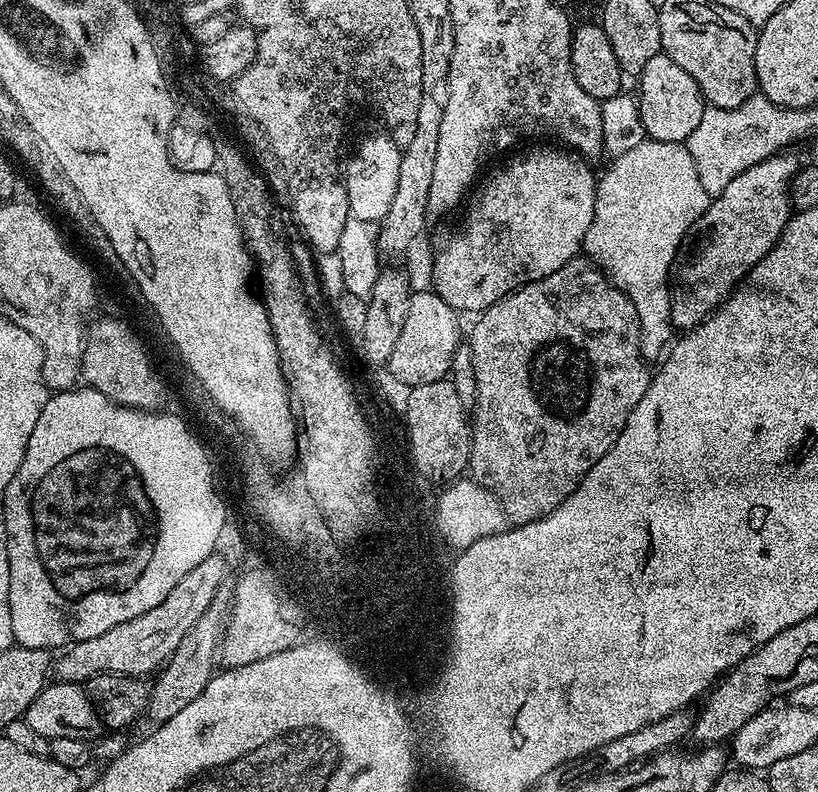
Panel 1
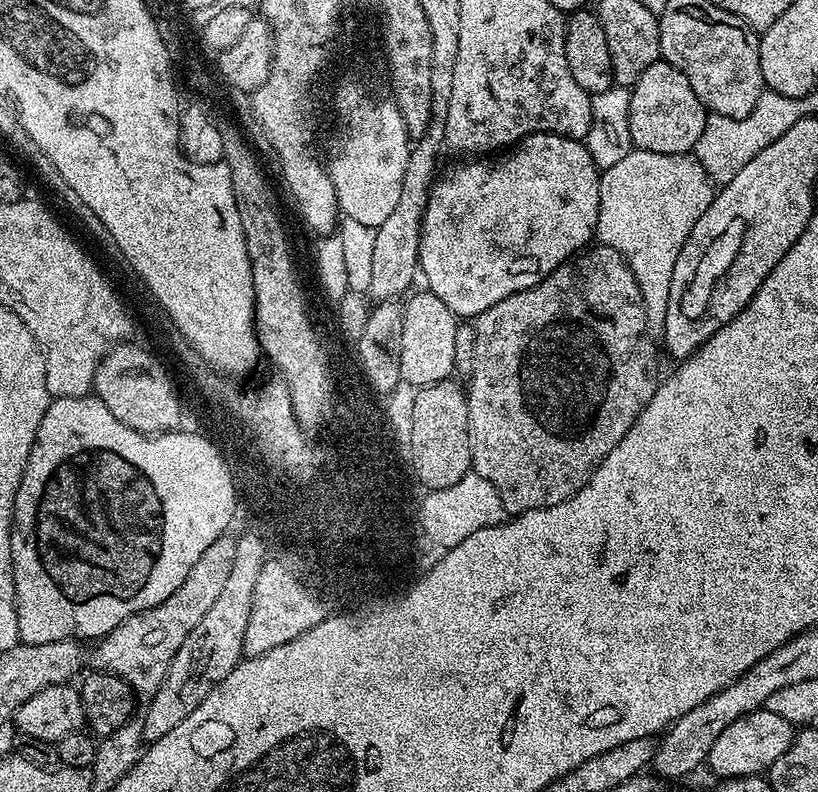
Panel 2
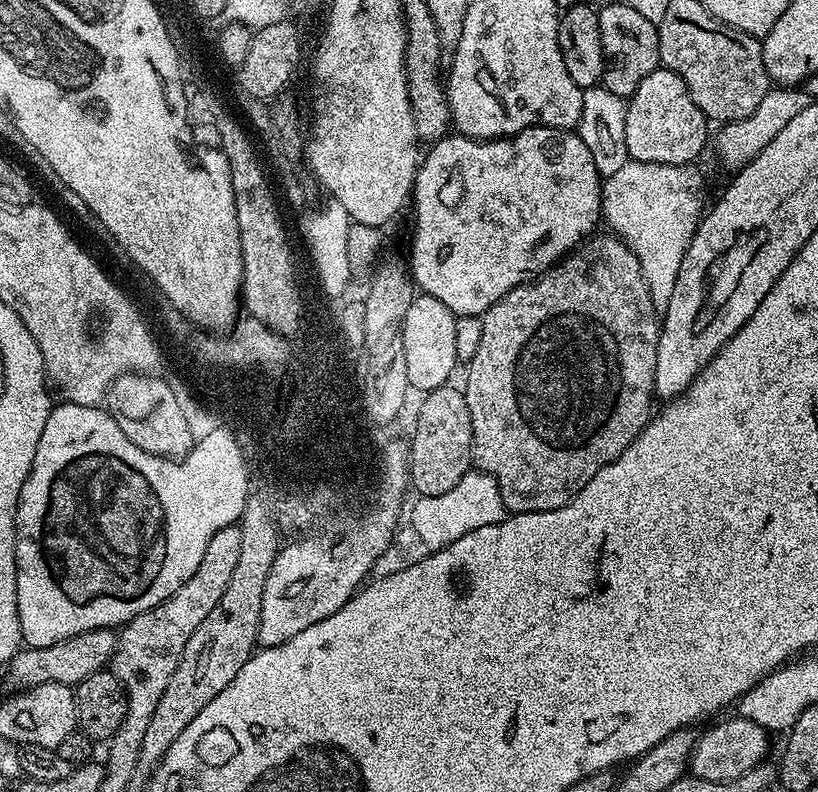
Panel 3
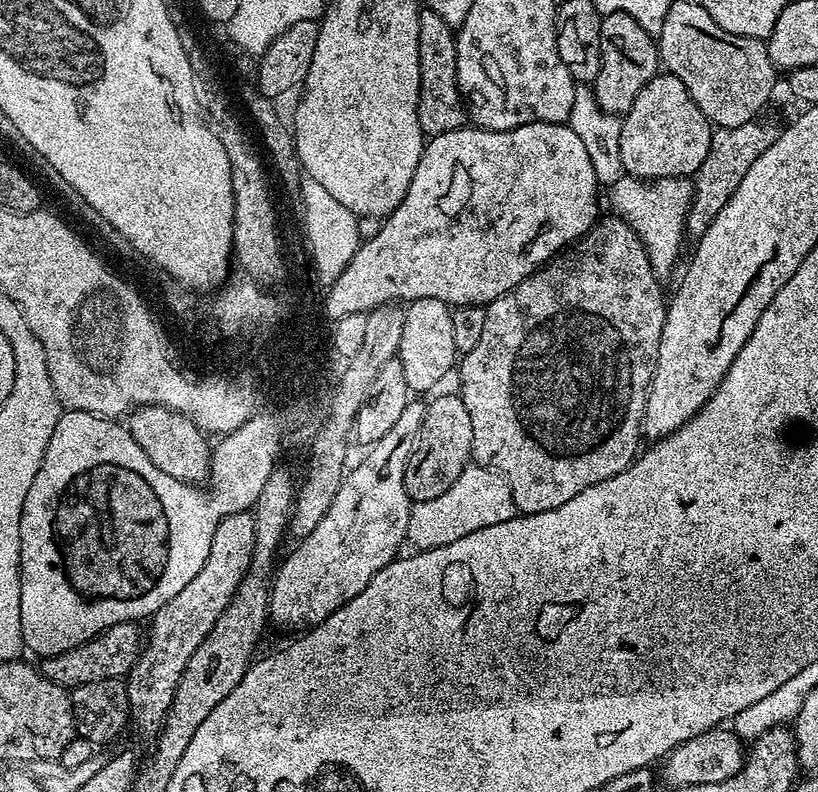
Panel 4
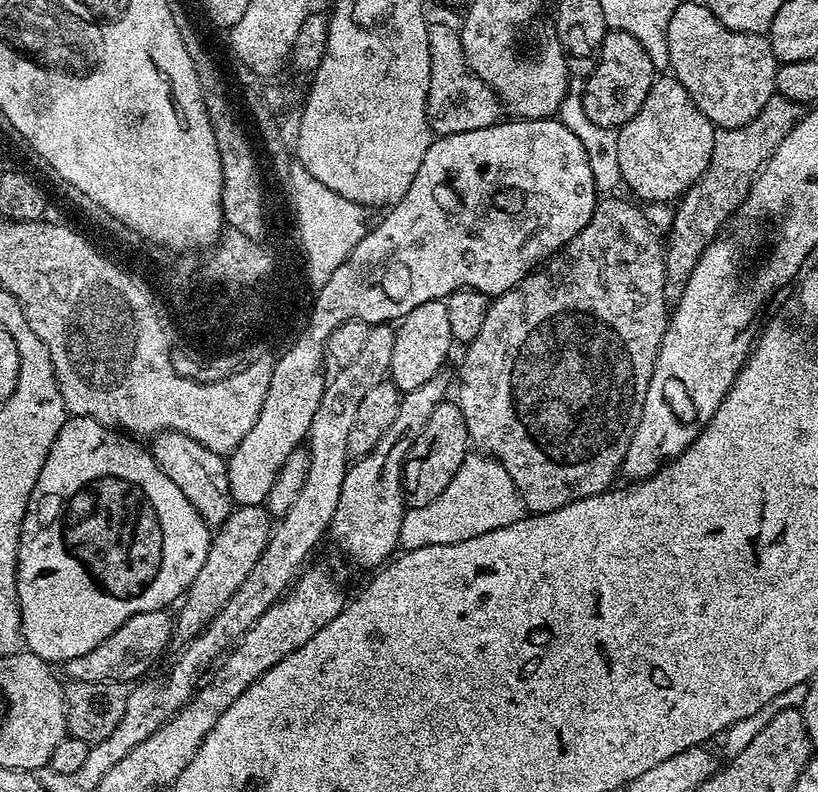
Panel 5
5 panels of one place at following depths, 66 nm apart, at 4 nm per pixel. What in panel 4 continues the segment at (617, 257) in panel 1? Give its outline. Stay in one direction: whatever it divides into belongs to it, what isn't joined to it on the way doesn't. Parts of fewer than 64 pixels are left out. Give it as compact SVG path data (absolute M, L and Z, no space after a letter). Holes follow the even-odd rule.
M627 174L611 185L612 204L616 207L613 208L615 215L628 223L638 234L650 258L650 266L661 278L667 277L667 272L675 266L676 259L680 256L680 247L683 246L684 240L686 241L693 187L693 181L683 176L640 180Z

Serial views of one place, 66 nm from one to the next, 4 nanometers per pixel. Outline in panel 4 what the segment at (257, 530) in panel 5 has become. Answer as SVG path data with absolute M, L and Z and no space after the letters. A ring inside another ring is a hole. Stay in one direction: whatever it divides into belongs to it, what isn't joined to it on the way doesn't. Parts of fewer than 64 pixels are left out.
M252 512L223 516L218 522L218 530L214 530L210 554L206 554L202 570L198 570L198 574L190 578L190 583L178 594L174 594L174 598L170 598L170 602L166 602L166 606L159 608L150 618L149 624L152 625L146 628L146 639L140 649L140 656L126 677L130 716L138 731L155 733L164 723L164 716L174 698L178 682L186 670L186 662L190 662L190 654L198 650L222 610L226 610L234 598L242 578L248 572L253 550Z

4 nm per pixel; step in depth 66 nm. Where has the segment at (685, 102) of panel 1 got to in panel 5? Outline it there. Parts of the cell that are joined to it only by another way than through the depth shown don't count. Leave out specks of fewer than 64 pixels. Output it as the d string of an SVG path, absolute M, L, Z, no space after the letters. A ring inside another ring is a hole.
M671 74L657 75L646 102L642 102L642 110L617 131L623 187L628 187L637 201L648 204L679 201L690 185L699 184L714 150L715 133L716 128L706 114L686 94L686 86Z

